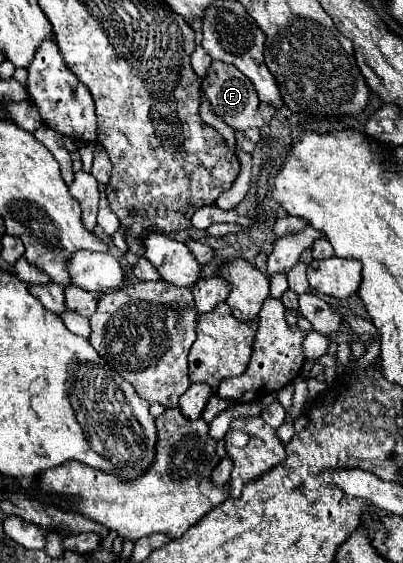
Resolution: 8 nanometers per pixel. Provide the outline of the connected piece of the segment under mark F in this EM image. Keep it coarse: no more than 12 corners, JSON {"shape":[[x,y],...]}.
{"shape":[[211,63],[205,99],[235,131],[261,129],[275,109],[233,65]]}

